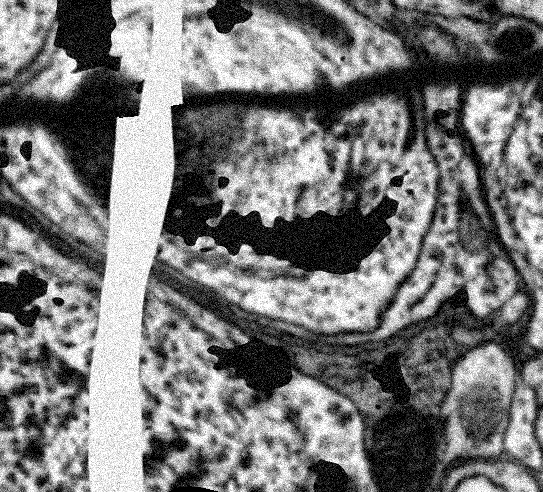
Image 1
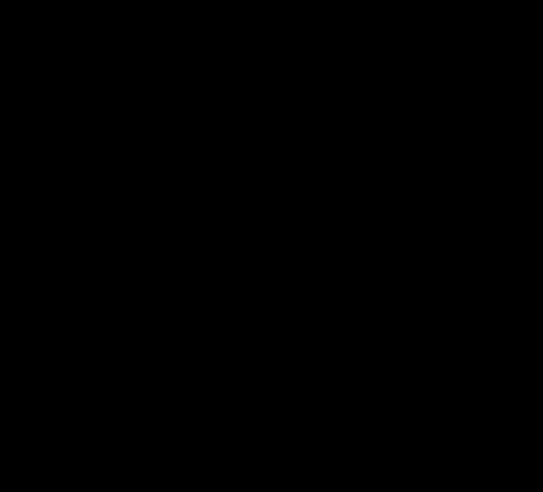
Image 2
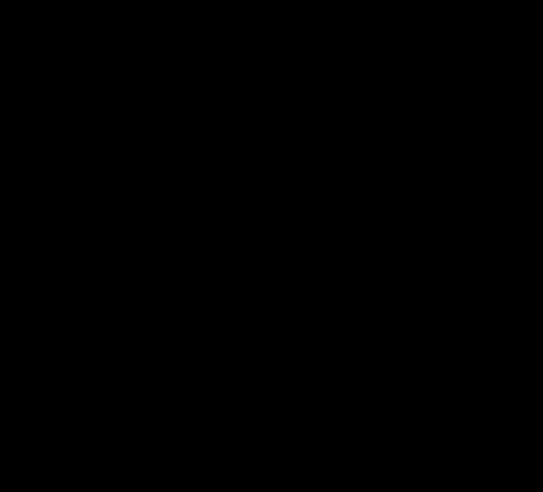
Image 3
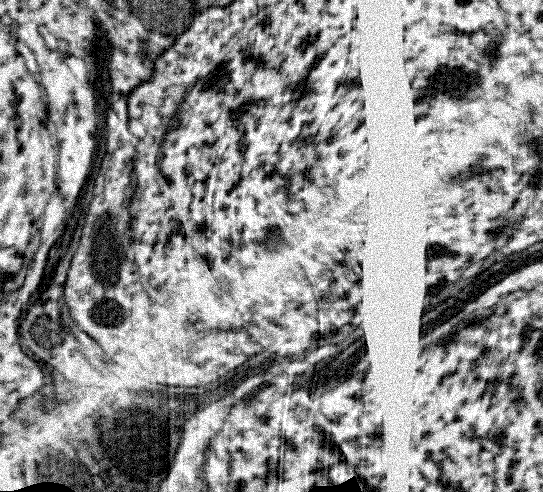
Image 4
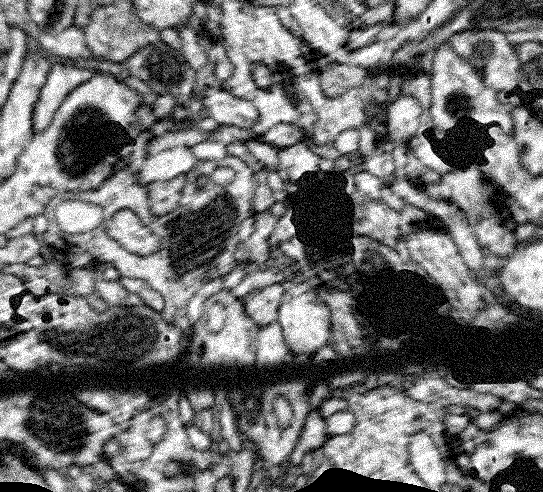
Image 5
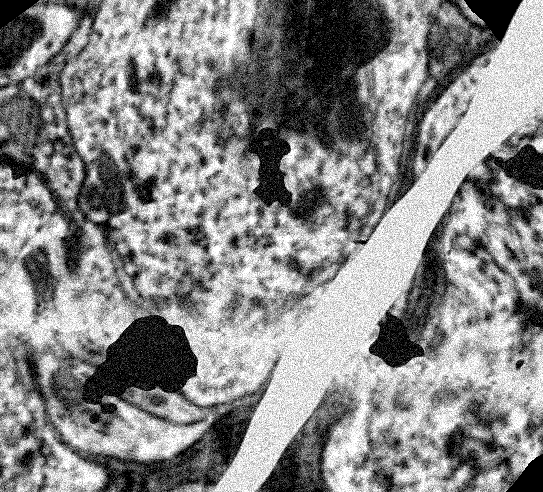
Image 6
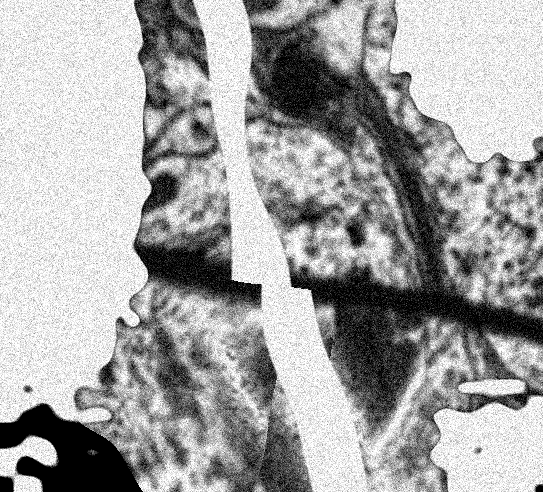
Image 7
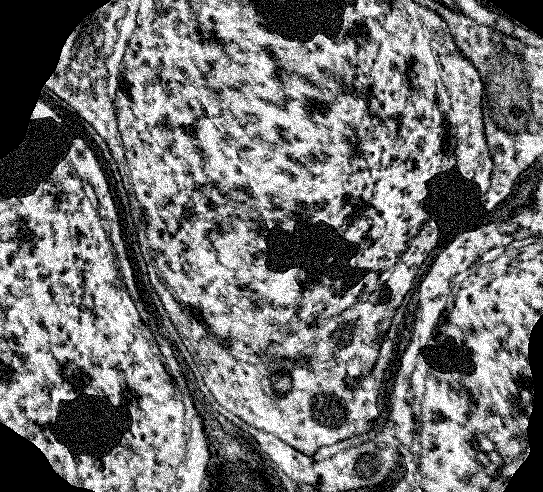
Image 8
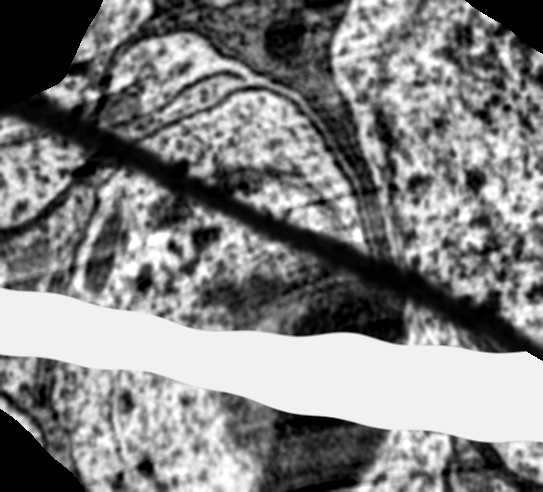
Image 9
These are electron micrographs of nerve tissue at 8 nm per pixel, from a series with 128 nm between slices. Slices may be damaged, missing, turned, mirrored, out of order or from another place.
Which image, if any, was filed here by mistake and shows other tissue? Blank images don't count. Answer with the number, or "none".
5

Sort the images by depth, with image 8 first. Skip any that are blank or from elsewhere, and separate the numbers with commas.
8, 4, 7, 6, 9, 1

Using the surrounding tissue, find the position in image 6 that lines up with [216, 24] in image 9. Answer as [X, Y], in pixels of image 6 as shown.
[172, 455]

